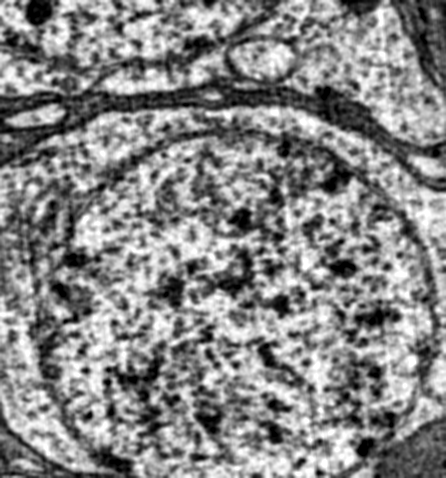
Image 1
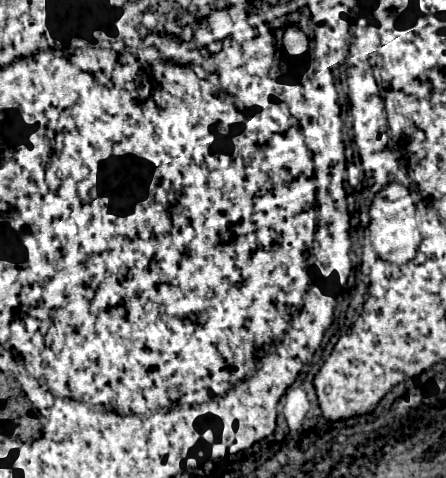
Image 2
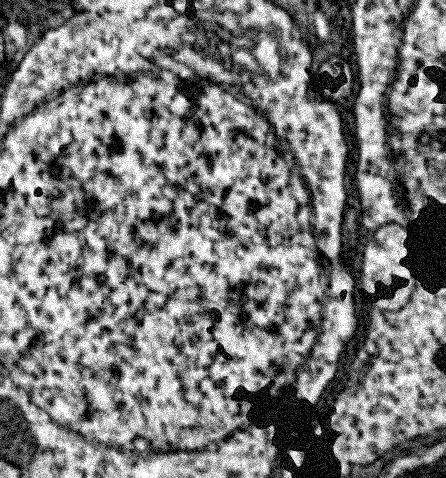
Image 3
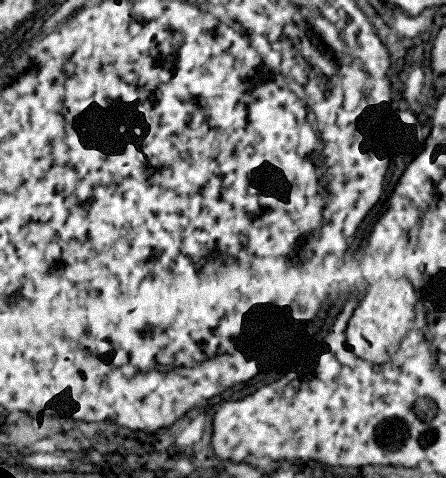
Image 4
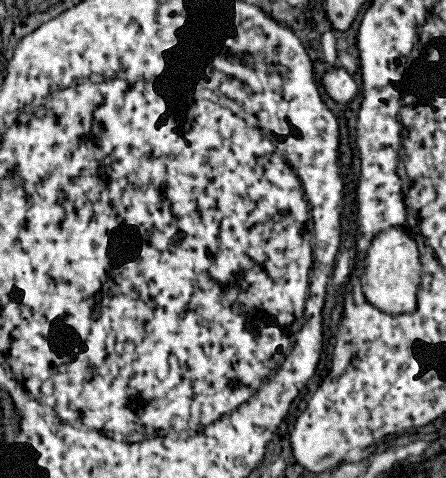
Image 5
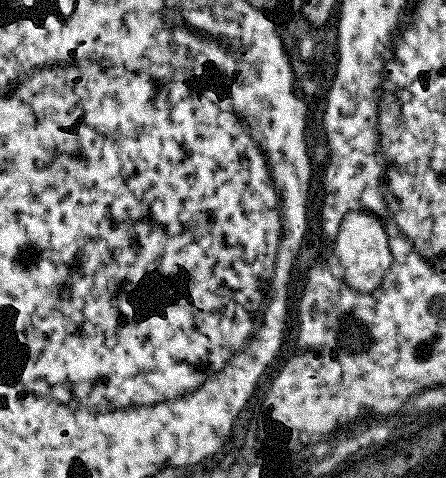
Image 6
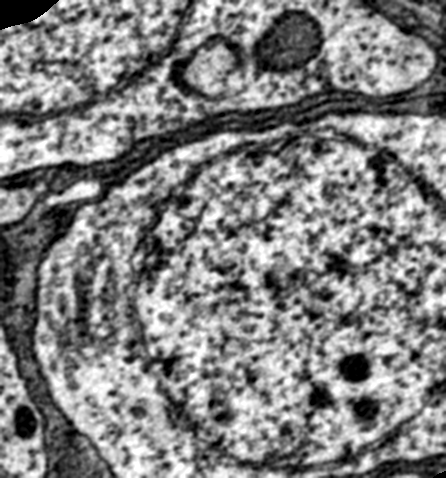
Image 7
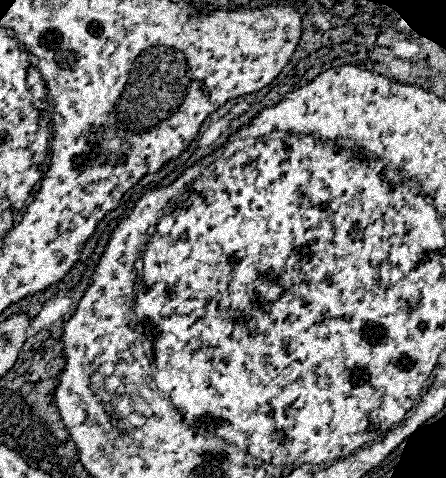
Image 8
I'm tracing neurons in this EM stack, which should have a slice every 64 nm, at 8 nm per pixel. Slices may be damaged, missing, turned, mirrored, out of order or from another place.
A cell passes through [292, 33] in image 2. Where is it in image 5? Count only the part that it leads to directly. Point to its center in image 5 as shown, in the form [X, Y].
[341, 87]

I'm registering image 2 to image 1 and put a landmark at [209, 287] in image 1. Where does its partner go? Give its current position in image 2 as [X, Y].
[166, 189]

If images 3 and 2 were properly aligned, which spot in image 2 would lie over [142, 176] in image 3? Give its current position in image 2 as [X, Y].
[89, 151]

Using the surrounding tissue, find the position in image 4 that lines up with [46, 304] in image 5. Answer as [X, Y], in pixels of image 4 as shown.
[39, 183]

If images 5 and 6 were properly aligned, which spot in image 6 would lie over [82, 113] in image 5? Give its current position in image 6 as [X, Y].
[58, 87]

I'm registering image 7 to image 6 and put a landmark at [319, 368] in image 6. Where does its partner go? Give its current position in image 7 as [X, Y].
[337, 56]

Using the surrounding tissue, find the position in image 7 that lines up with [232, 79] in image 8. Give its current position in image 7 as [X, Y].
[355, 77]

